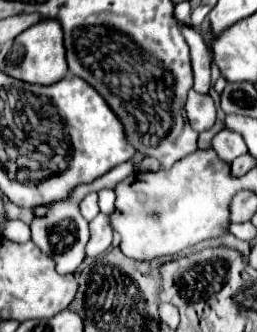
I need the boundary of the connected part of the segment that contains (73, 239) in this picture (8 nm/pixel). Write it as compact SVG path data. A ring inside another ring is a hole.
M127 161L127 163L121 163L117 165L115 169L111 169L109 173L105 173L103 177L95 179L93 183L87 183L87 185L77 185L65 199L59 199L59 201L53 201L49 205L49 211L45 217L33 217L31 221L31 239L33 243L41 249L41 253L49 255L51 259L55 259L57 263L57 271L59 273L73 273L81 261L85 259L85 245L89 241L89 223L83 219L81 211L79 211L79 203L81 199L89 193L89 191L99 191L103 187L115 187L117 183L121 183L127 175L131 175L135 169L133 169L133 163Z

